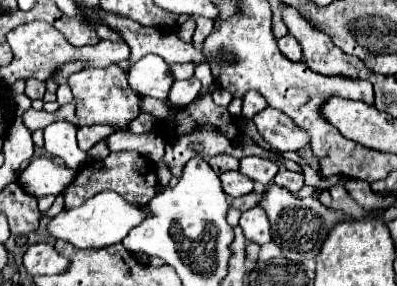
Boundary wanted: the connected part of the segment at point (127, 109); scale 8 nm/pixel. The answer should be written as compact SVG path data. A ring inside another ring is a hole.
M103 67L103 69L81 69L73 73L67 81L73 89L73 105L63 105L55 113L35 113L35 109L29 109L23 115L23 123L29 131L45 129L55 119L67 119L77 125L109 125L117 127L119 131L127 131L129 123L139 115L139 97L129 87L125 71L121 67Z

